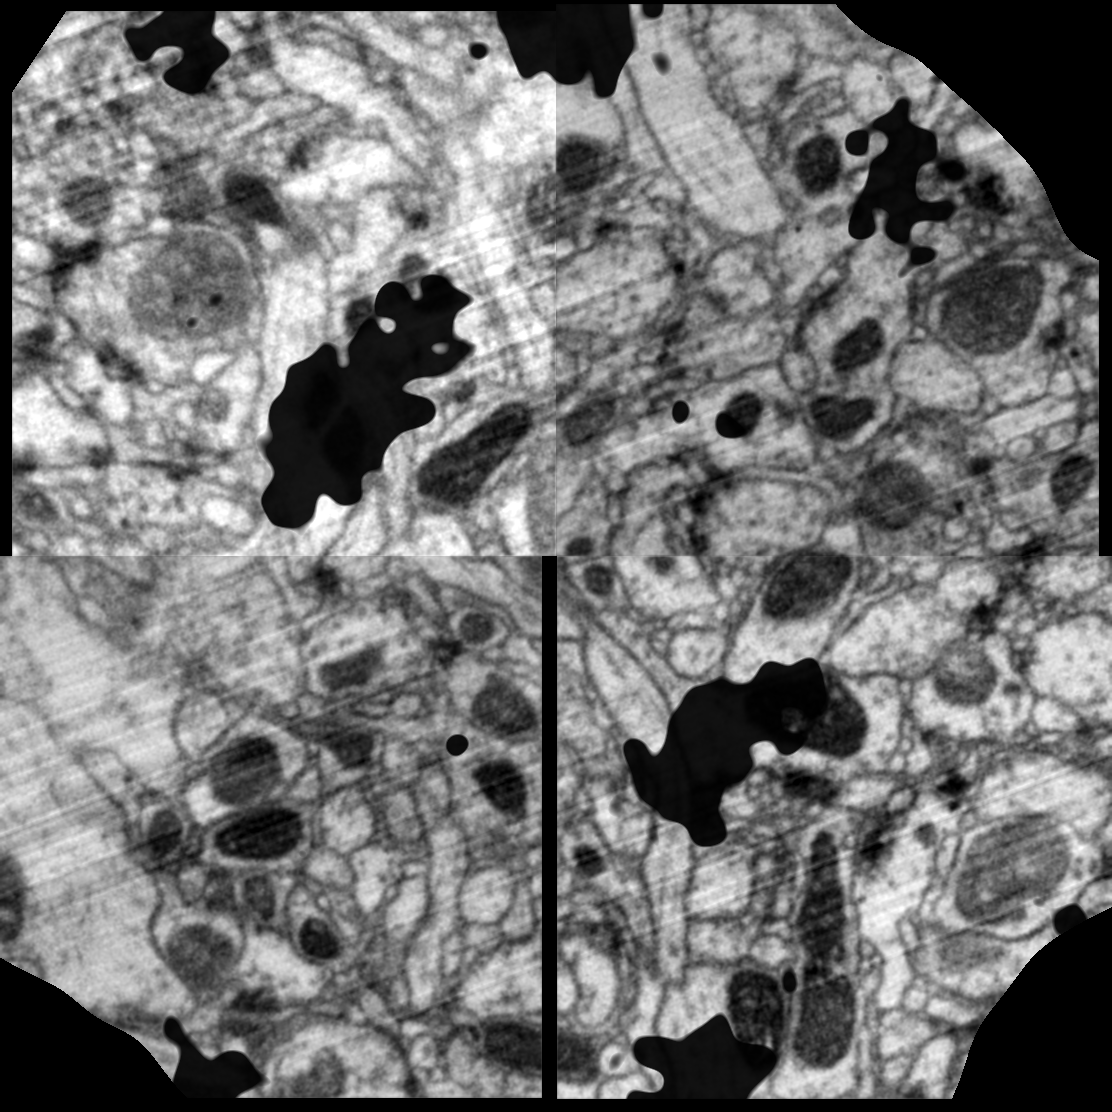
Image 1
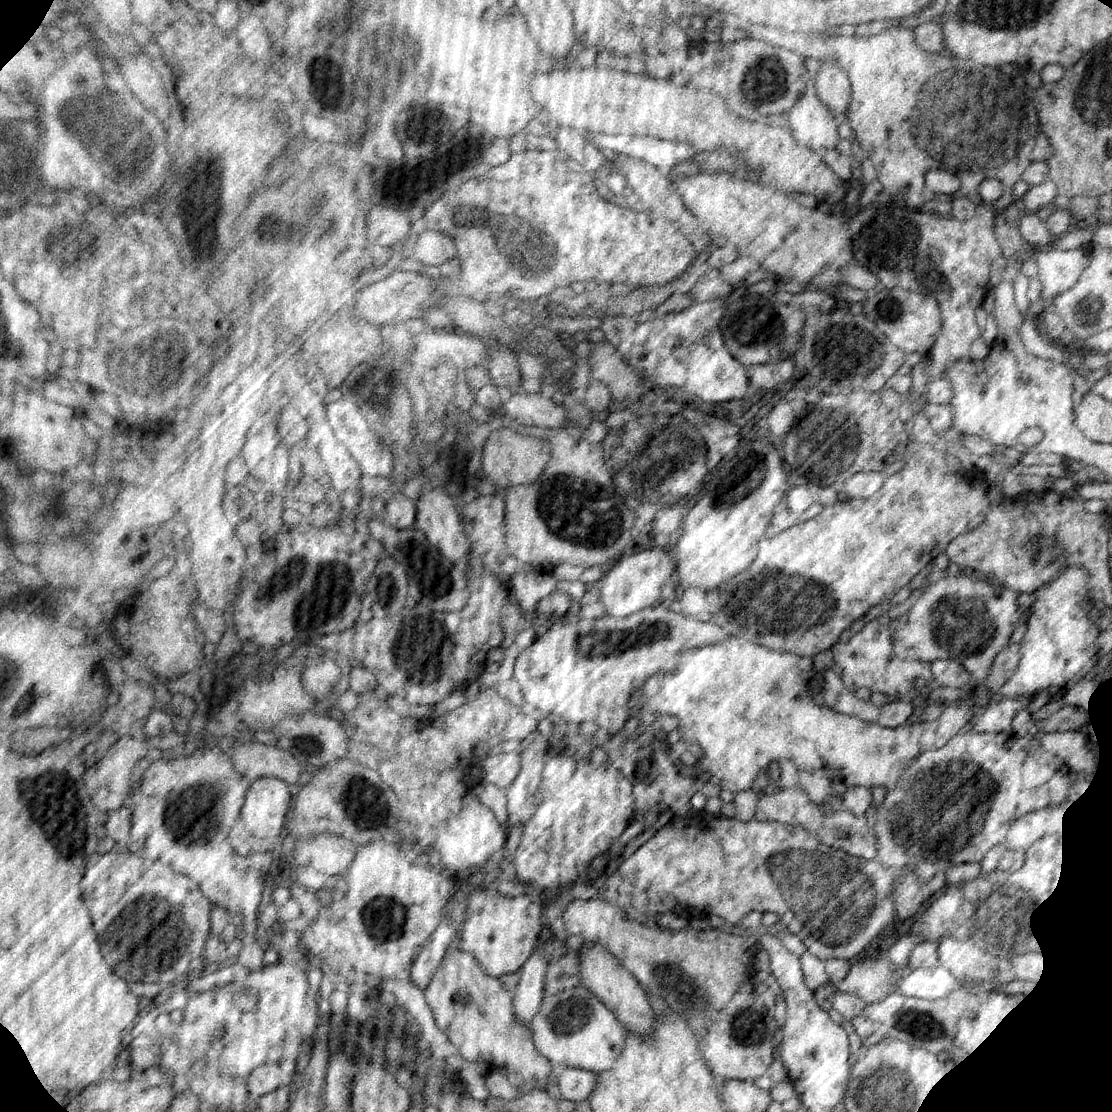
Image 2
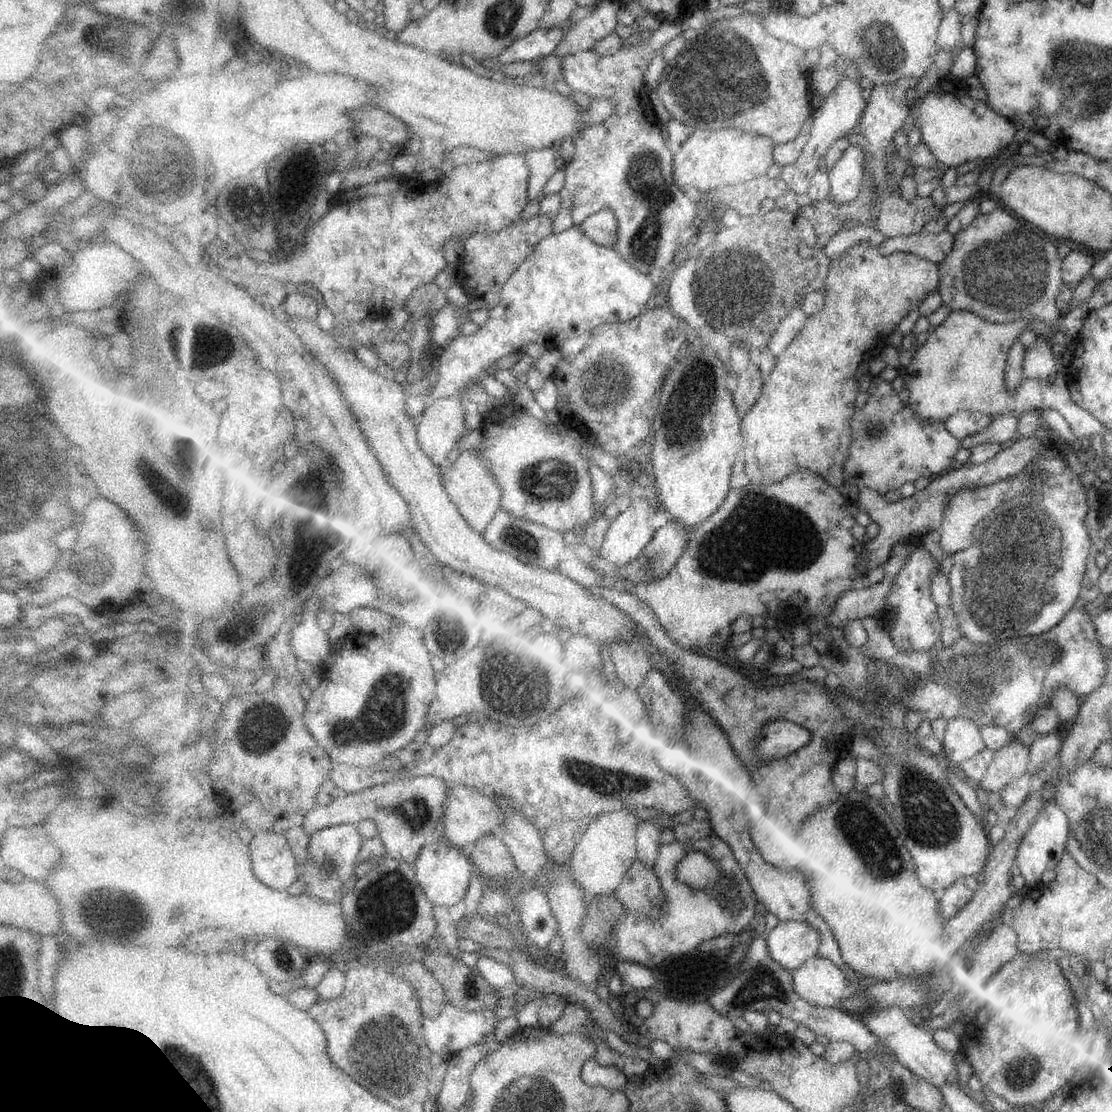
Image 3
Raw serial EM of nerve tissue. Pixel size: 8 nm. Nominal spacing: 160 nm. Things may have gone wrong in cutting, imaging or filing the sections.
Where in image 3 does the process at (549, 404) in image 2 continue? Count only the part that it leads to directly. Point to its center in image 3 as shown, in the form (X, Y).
(442, 426)

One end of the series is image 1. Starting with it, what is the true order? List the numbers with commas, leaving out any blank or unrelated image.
1, 3, 2

